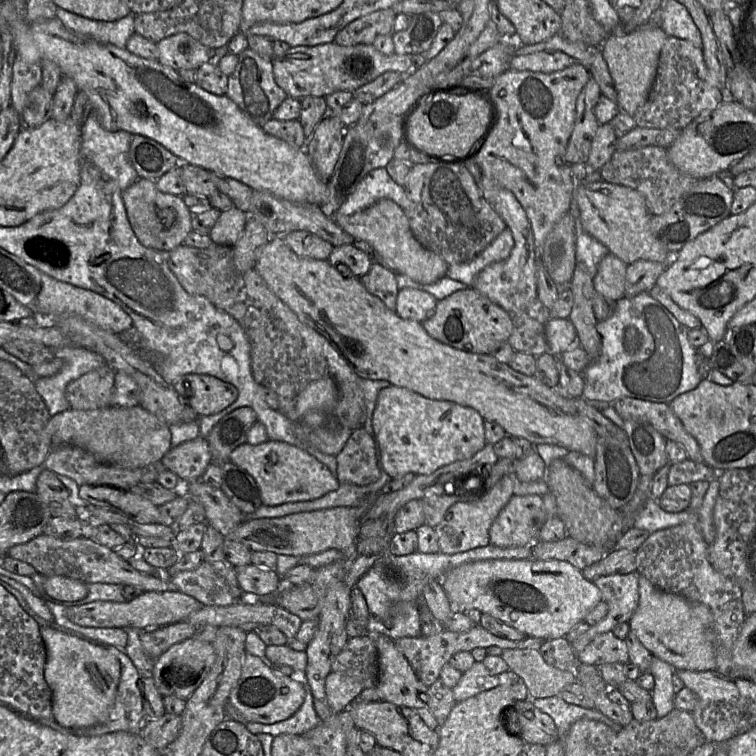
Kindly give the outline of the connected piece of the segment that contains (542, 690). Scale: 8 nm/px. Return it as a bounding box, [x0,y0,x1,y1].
[500,649,576,698]

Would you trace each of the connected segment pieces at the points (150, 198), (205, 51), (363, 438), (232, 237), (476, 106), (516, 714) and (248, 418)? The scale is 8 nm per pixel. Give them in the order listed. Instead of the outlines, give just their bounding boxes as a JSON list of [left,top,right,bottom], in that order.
[[122,178,192,252],[157,33,214,71],[335,427,380,486],[209,206,248,247],[407,93,489,156],[502,701,558,746],[207,406,256,462]]

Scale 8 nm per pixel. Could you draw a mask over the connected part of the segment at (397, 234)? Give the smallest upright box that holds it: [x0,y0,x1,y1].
[324,199,448,284]

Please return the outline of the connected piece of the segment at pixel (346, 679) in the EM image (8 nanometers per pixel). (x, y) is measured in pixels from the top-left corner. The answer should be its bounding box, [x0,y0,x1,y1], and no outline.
[326,672,363,713]

